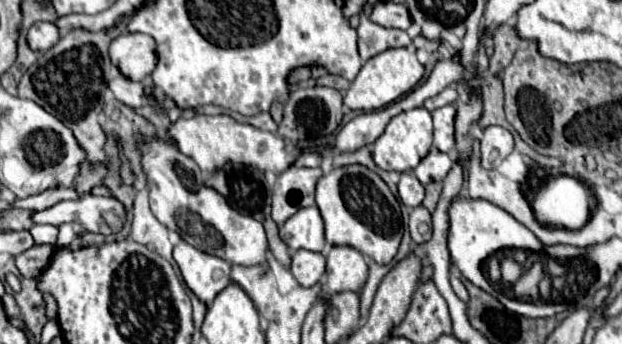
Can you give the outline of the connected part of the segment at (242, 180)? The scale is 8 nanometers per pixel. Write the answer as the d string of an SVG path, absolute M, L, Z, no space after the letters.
M226 163L222 169L216 169L214 173L210 173L210 177L206 179L206 185L216 189L222 197L226 197L228 205L232 209L238 209L238 213L246 213L250 217L256 217L268 235L268 243L270 243L270 251L272 255L282 263L282 265L290 265L290 251L288 245L280 239L278 235L278 227L276 223L270 219L270 199L272 199L272 189L270 183L266 179L266 175L260 169L254 169L250 165L238 165L238 163Z

